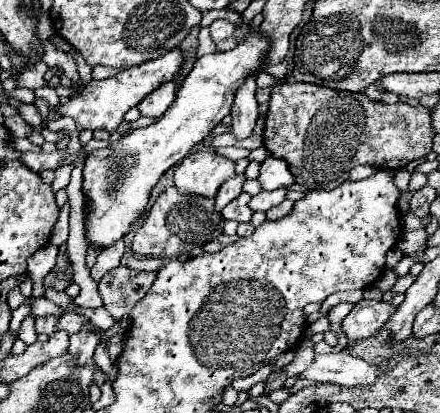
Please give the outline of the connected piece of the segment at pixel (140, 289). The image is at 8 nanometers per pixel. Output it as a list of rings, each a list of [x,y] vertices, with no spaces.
[[[125,265],[111,269],[99,281],[99,295],[103,299],[103,307],[111,313],[115,321],[129,317],[131,309],[151,289],[155,277],[157,273],[153,271],[135,271]]]

